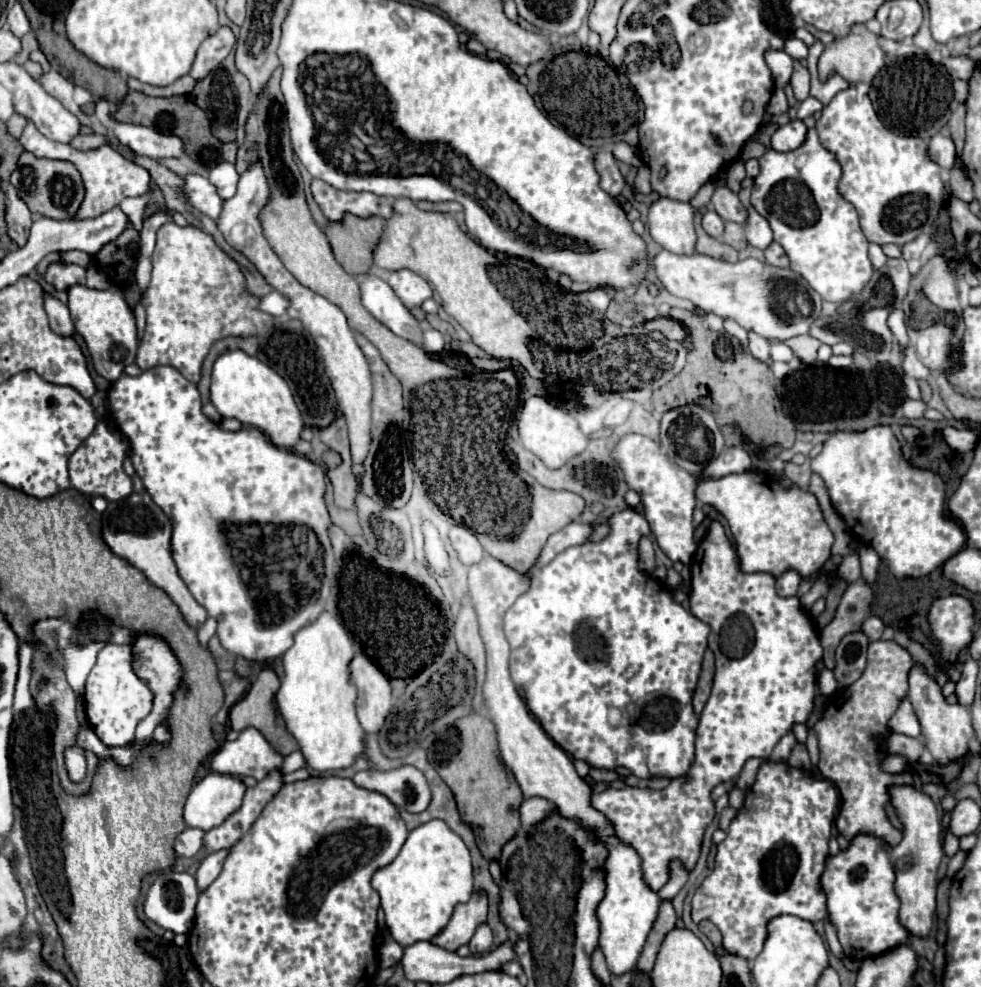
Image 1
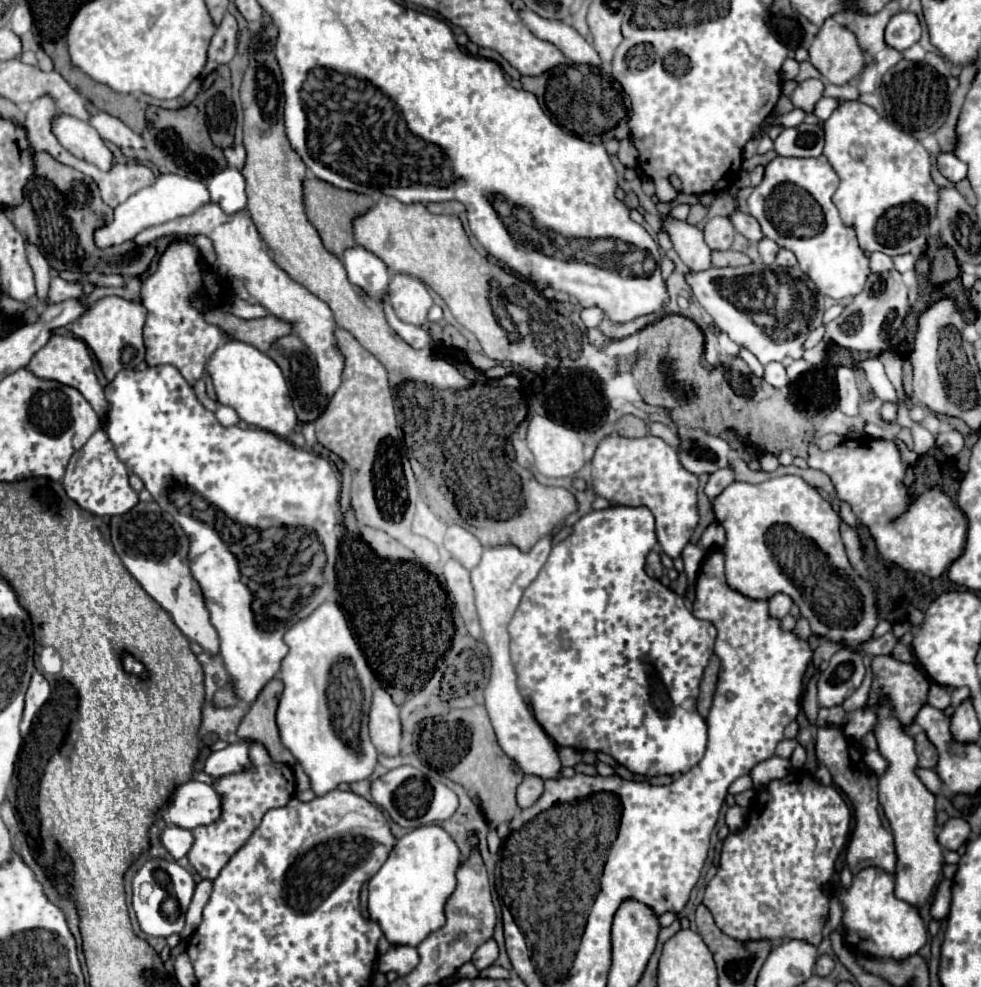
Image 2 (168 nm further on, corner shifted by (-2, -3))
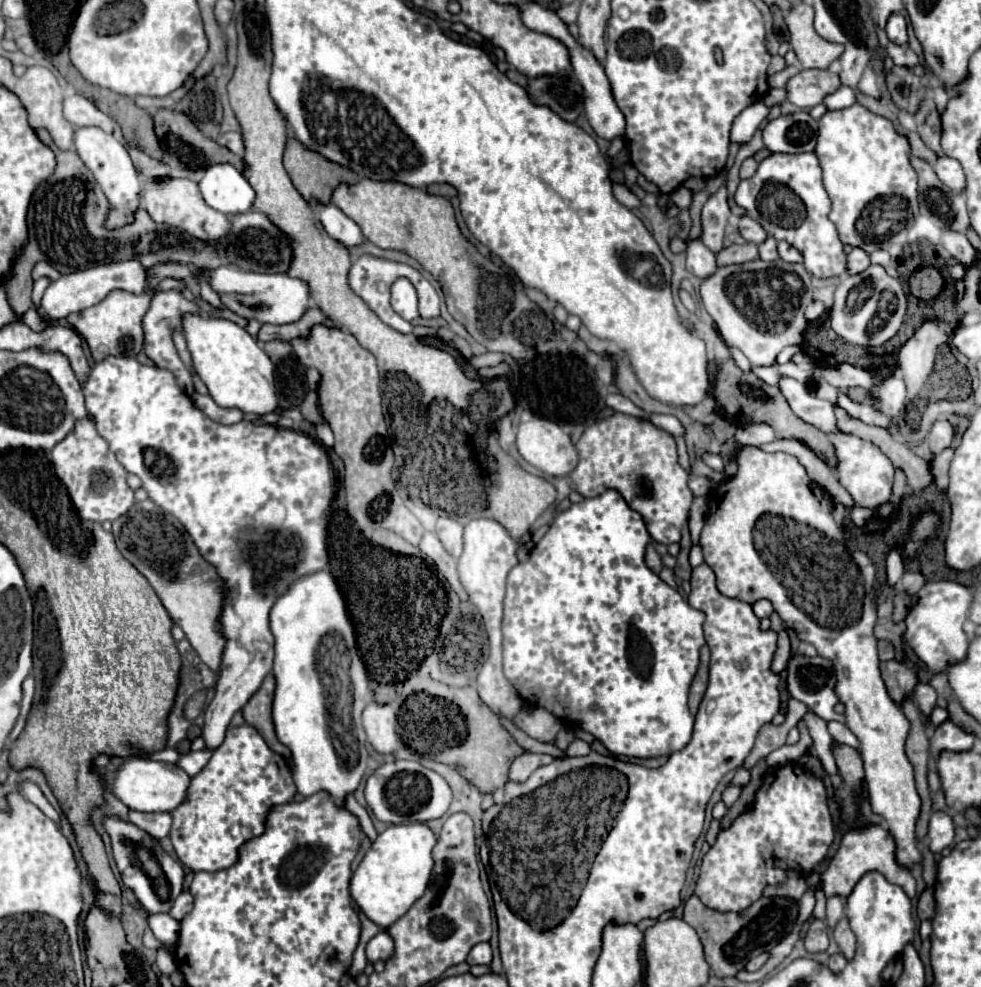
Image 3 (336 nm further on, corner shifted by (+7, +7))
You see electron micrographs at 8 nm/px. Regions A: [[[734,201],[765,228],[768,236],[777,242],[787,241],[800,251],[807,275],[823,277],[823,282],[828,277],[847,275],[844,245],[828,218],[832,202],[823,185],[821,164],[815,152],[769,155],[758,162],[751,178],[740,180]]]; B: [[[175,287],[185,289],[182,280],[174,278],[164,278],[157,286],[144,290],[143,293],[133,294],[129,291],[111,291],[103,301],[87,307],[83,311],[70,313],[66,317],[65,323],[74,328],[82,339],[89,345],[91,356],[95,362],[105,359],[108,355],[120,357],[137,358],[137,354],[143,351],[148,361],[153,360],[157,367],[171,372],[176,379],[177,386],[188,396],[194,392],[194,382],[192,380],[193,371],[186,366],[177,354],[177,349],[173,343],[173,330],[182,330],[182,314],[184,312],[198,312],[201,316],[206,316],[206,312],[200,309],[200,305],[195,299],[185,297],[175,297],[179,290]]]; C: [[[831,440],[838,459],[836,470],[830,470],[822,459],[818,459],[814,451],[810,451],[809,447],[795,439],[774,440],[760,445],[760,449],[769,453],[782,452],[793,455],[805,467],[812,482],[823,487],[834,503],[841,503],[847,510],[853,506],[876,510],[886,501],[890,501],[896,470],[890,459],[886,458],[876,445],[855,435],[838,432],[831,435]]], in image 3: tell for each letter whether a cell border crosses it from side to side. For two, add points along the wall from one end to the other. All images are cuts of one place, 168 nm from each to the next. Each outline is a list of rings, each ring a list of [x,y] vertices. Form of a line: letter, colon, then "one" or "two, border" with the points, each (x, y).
A: one
B: two, border (174, 291), (171, 289), (158, 291), (152, 297), (141, 321), (144, 332), (142, 350)
C: two, border (835, 470), (838, 482), (851, 495), (856, 505)

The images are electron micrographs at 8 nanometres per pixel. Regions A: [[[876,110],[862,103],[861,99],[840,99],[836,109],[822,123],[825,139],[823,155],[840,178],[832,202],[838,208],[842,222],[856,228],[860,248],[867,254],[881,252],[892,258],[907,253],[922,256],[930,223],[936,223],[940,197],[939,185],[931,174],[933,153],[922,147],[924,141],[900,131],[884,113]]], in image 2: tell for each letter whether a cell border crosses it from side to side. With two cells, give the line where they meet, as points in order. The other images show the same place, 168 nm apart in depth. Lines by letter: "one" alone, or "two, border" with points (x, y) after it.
A: one

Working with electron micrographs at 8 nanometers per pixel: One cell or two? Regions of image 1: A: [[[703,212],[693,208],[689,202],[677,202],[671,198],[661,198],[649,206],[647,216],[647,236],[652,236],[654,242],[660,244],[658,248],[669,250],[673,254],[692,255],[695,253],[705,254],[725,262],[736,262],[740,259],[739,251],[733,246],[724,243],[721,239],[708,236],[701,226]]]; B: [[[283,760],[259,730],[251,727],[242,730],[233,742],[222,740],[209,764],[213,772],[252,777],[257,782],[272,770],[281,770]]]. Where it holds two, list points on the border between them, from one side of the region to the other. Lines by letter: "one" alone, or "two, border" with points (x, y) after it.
A: two, border (698, 210), (694, 214), (695, 250), (697, 252)
B: one

